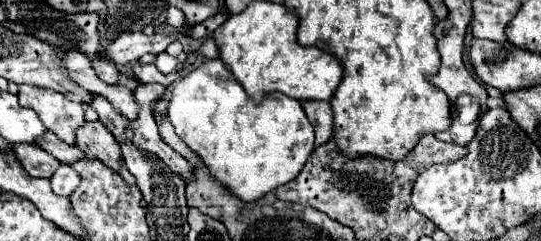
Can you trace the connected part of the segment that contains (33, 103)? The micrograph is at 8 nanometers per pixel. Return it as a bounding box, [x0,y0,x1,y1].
[18,85,84,143]

